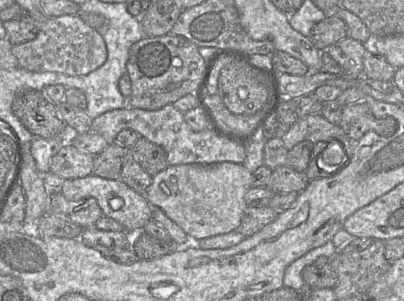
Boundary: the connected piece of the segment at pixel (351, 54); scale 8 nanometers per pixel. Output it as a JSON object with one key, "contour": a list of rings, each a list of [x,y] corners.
{"contour":[[[345,37],[323,51],[340,65],[344,75],[359,78],[363,75],[363,58],[367,45],[351,37]]]}

